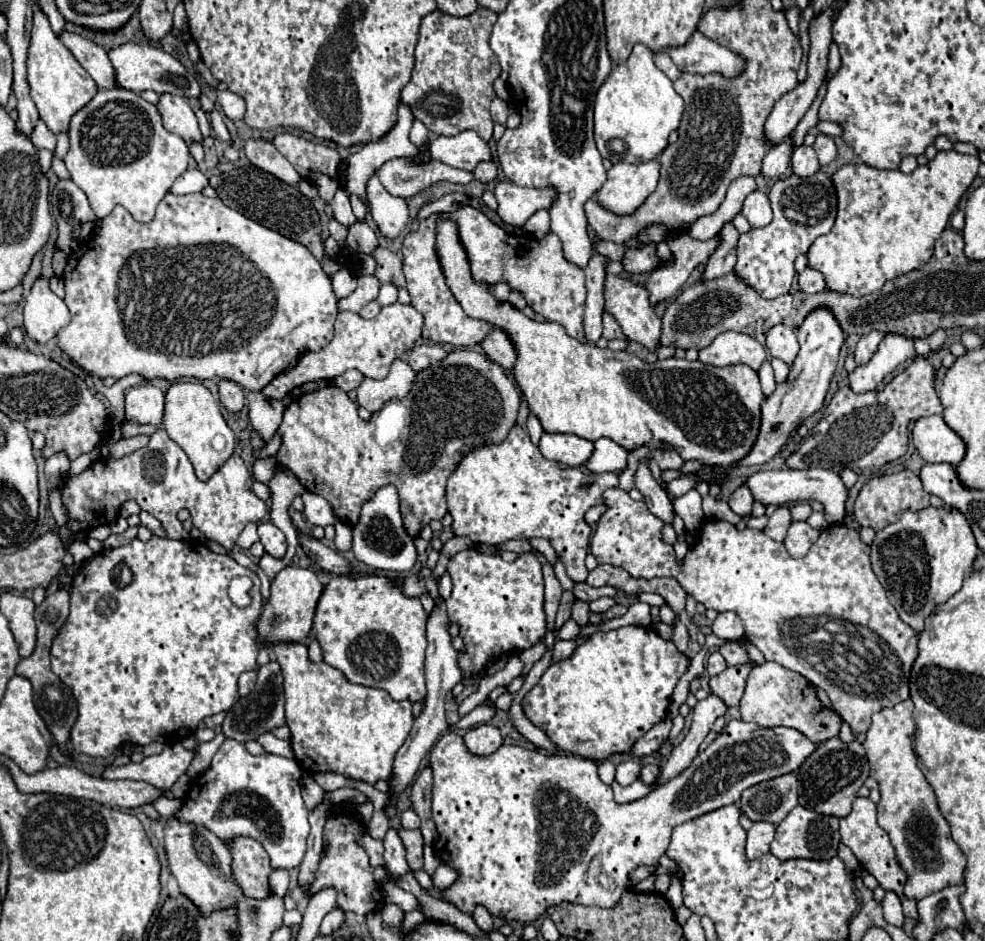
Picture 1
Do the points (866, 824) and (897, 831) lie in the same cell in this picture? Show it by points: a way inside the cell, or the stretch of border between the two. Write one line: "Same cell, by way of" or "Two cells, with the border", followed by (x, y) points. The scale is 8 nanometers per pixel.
Two cells, with the border (877, 805), (878, 825), (888, 833), (888, 837), (895, 847), (896, 861), (907, 875), (903, 888), (904, 897), (916, 900), (917, 902)

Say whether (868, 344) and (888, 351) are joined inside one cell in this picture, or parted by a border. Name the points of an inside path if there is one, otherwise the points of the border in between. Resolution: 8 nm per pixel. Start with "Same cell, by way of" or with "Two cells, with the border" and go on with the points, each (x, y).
Two cells, with the border (857, 365), (865, 365), (872, 359), (887, 334)

